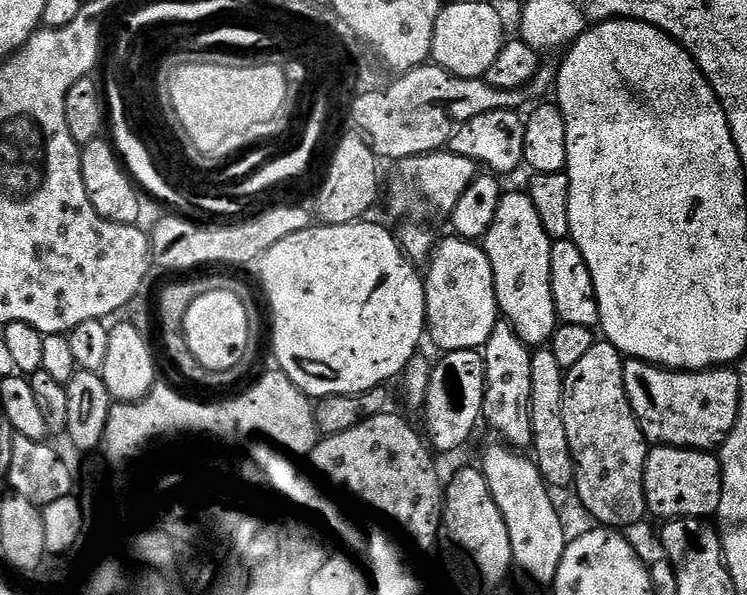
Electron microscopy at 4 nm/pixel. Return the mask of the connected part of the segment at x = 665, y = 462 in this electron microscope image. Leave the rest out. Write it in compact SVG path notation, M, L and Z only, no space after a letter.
M675 444L653 447L648 453L648 461L644 467L644 481L649 509L664 516L663 518L677 516L708 518L720 511L724 479L720 469L720 457L711 451L677 448Z

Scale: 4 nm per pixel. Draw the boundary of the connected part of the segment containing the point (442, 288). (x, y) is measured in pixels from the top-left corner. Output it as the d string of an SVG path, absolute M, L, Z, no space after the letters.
M448 234L432 249L424 276L424 297L426 298L426 321L430 340L441 344L444 352L483 349L490 338L498 319L494 270L490 270L490 258L486 258L483 247L475 240Z

